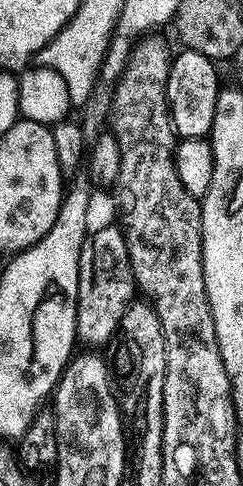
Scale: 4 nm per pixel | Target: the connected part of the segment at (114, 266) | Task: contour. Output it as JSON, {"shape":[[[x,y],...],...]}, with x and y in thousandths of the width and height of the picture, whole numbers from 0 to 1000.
{"shape":[[[473,463],[407,467],[395,475],[387,469],[325,514],[313,691],[358,706],[440,706],[477,695],[490,663],[560,607],[556,564],[539,558],[531,512],[502,473]]]}

